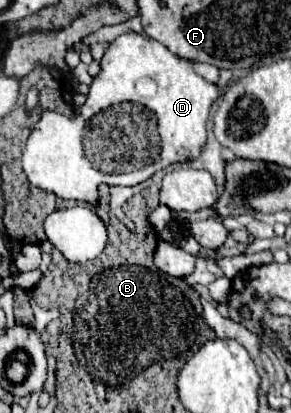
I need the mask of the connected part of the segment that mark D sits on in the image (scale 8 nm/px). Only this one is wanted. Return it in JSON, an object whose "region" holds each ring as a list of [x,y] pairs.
{"region":[[[123,33],[105,51],[101,71],[91,83],[81,115],[75,119],[61,117],[61,113],[55,111],[45,111],[41,115],[23,151],[23,171],[35,187],[53,191],[62,199],[81,200],[96,206],[99,183],[137,185],[171,163],[197,159],[207,139],[207,117],[217,97],[217,85],[197,75],[191,61],[179,59],[151,37]]]}

